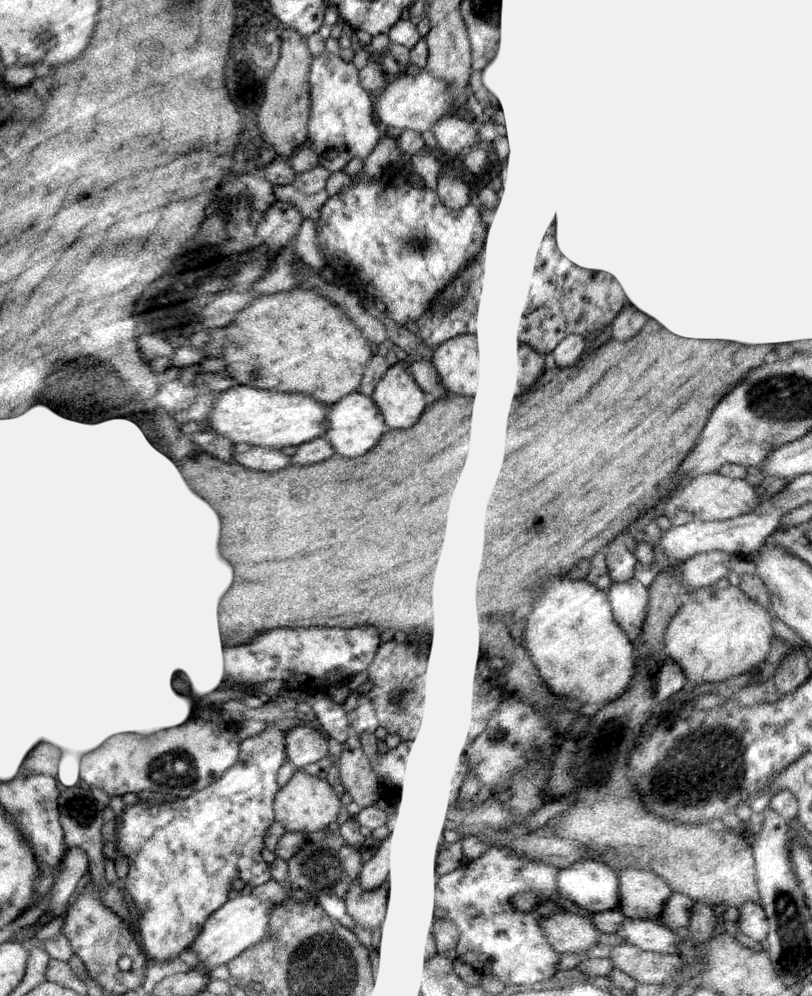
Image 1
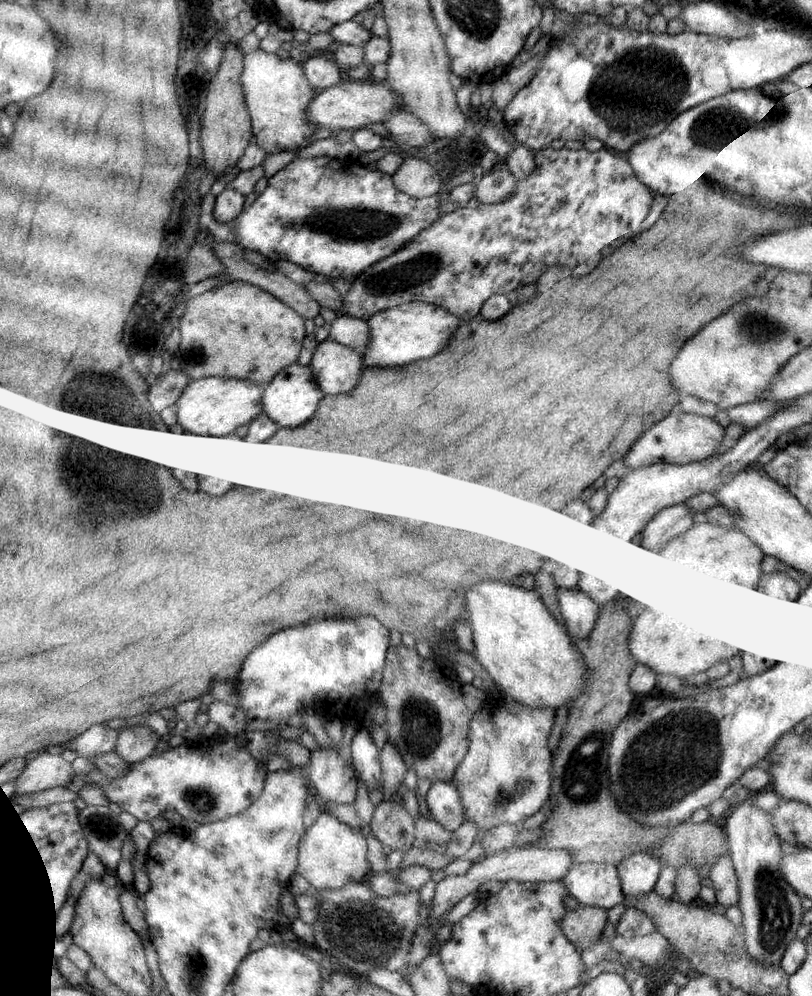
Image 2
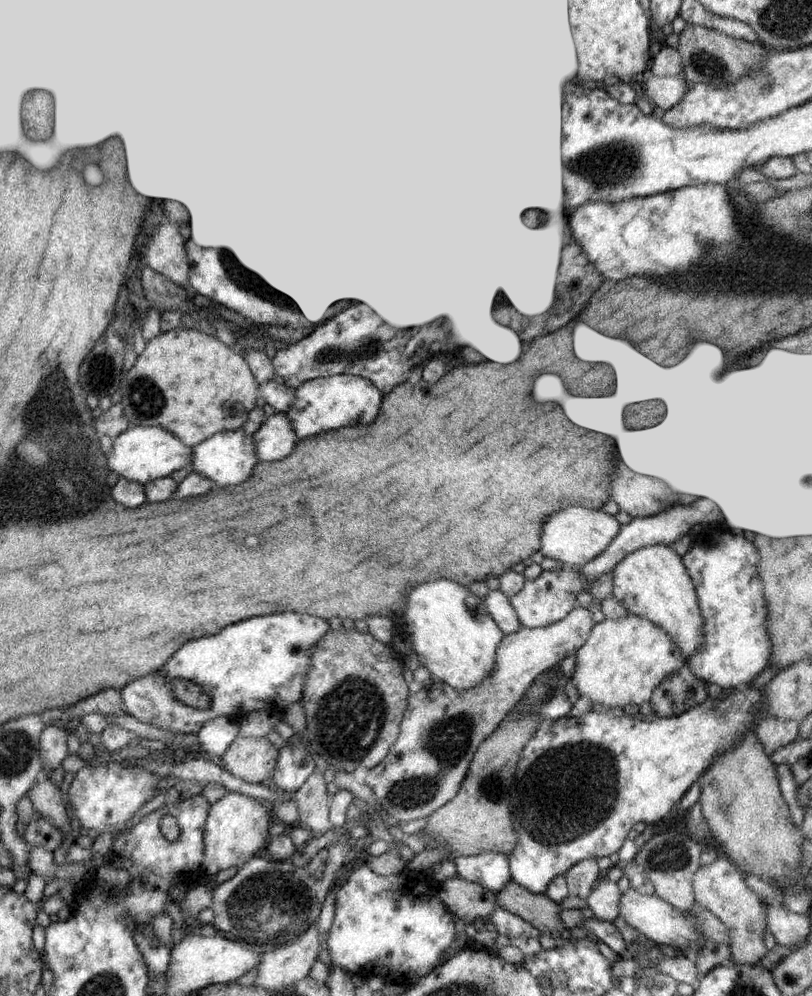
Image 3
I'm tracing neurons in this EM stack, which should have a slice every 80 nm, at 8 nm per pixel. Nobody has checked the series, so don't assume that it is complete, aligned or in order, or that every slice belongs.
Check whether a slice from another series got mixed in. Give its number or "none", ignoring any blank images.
none

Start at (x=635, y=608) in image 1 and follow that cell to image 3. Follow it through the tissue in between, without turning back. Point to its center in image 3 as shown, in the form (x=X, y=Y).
(x=499, y=605)

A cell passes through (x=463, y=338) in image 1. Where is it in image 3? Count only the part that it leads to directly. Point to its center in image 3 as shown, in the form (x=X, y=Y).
(x=336, y=401)

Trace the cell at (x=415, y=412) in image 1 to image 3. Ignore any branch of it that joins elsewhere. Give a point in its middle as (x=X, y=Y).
(x=276, y=439)

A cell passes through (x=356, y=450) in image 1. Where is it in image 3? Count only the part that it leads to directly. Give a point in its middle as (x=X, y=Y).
(x=227, y=459)

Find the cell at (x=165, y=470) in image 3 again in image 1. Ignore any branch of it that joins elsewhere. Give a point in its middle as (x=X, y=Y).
(x=255, y=417)

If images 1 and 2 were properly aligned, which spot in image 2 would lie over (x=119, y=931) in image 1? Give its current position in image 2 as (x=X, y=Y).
(x=139, y=948)

